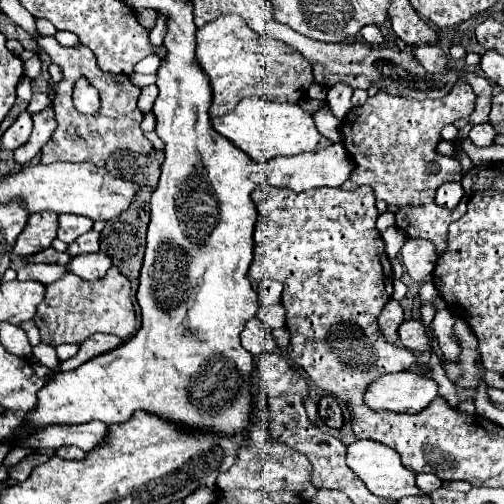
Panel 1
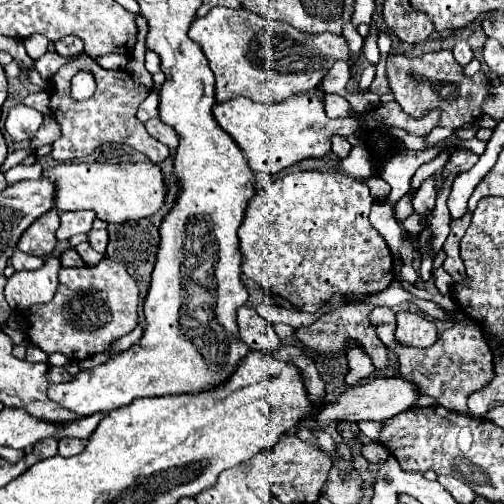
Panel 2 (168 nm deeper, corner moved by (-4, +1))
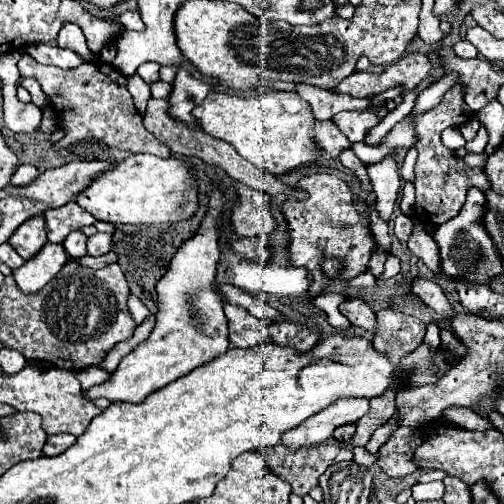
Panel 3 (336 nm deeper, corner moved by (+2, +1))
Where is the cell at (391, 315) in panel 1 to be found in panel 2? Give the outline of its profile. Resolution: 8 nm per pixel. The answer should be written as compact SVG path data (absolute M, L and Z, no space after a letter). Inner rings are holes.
M375 307L369 313L371 323L375 325L377 337L383 341L387 349L391 349L399 359L399 375L405 381L411 381L419 387L421 395L431 395L437 399L439 405L445 409L469 415L467 411L467 397L487 385L493 377L493 353L487 345L487 341L481 335L481 329L475 323L467 323L461 327L455 323L453 327L445 329L439 339L430 347L419 349L405 347L395 341L395 311L389 307Z

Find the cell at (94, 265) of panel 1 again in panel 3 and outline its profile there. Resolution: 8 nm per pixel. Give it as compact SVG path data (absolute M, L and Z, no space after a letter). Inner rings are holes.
M73 231L73 233L67 235L63 247L65 247L67 255L77 259L77 257L85 257L87 255L87 245L85 243L87 243L87 237L81 231Z

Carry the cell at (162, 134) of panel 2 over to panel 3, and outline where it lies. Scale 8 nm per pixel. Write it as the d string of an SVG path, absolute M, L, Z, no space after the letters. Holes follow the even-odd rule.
M153 97L149 99L149 103L147 103L147 113L143 115L143 125L145 125L145 129L147 129L149 133L153 133L163 145L167 145L175 155L199 157L199 159L203 159L203 161L209 163L209 165L223 167L235 181L245 183L245 185L249 185L249 187L253 187L253 189L265 191L265 193L269 193L269 195L277 195L277 193L285 193L287 197L295 195L289 185L285 185L285 183L279 181L277 177L273 177L273 175L257 169L253 163L249 163L247 159L243 159L229 143L217 141L217 139L209 137L207 133L203 133L203 131L199 131L199 129L193 131L193 129L189 129L187 125L171 119L169 113L167 113L167 99L153 99Z

